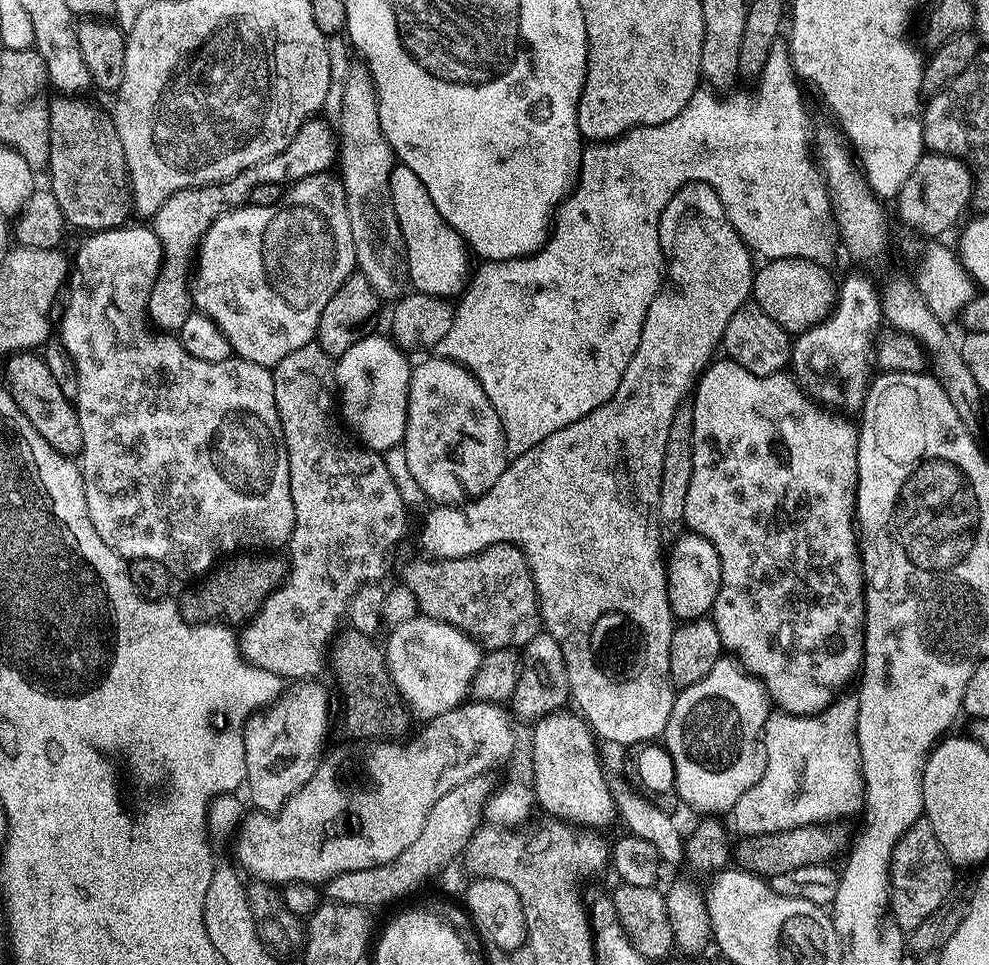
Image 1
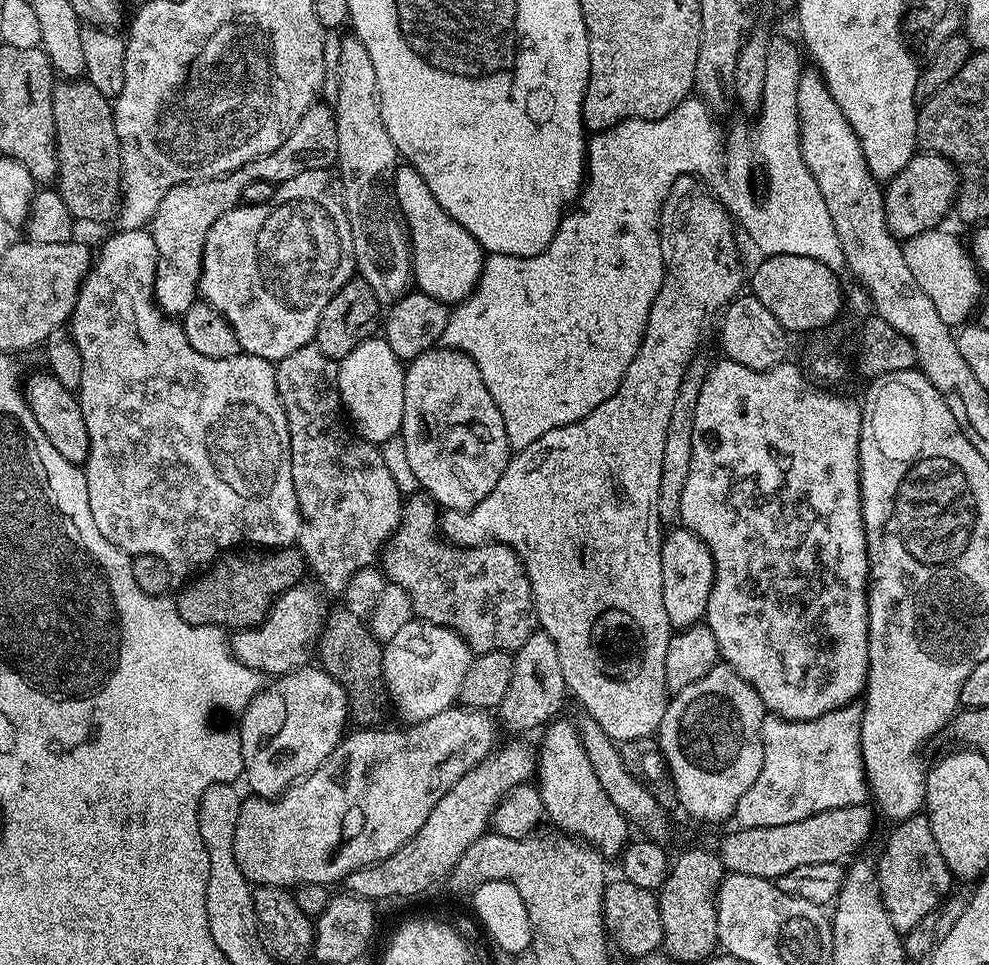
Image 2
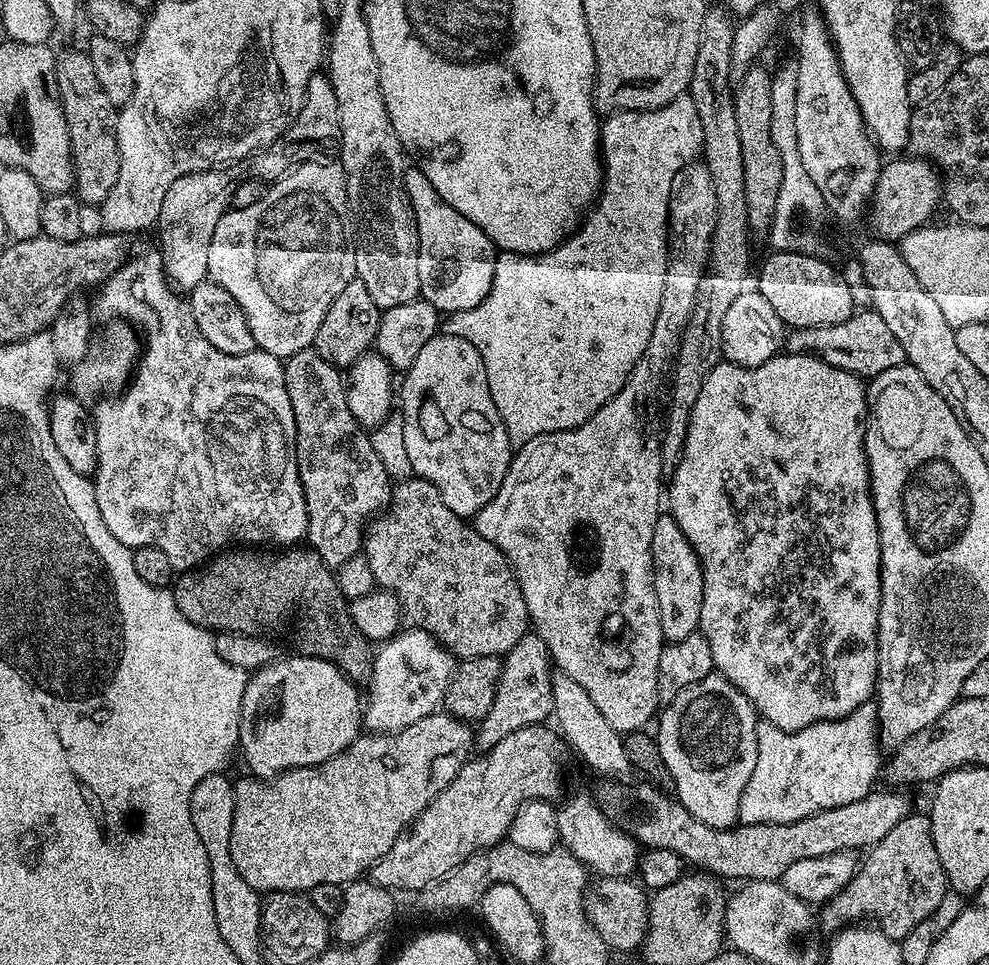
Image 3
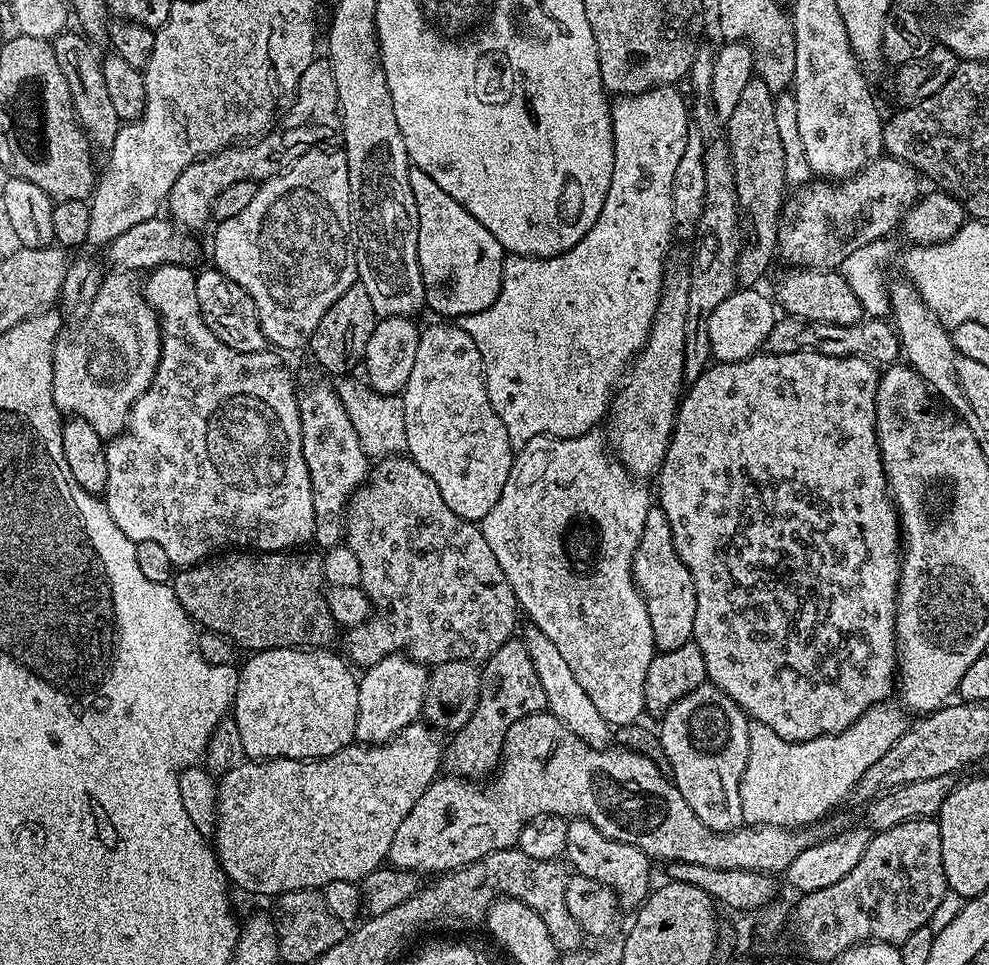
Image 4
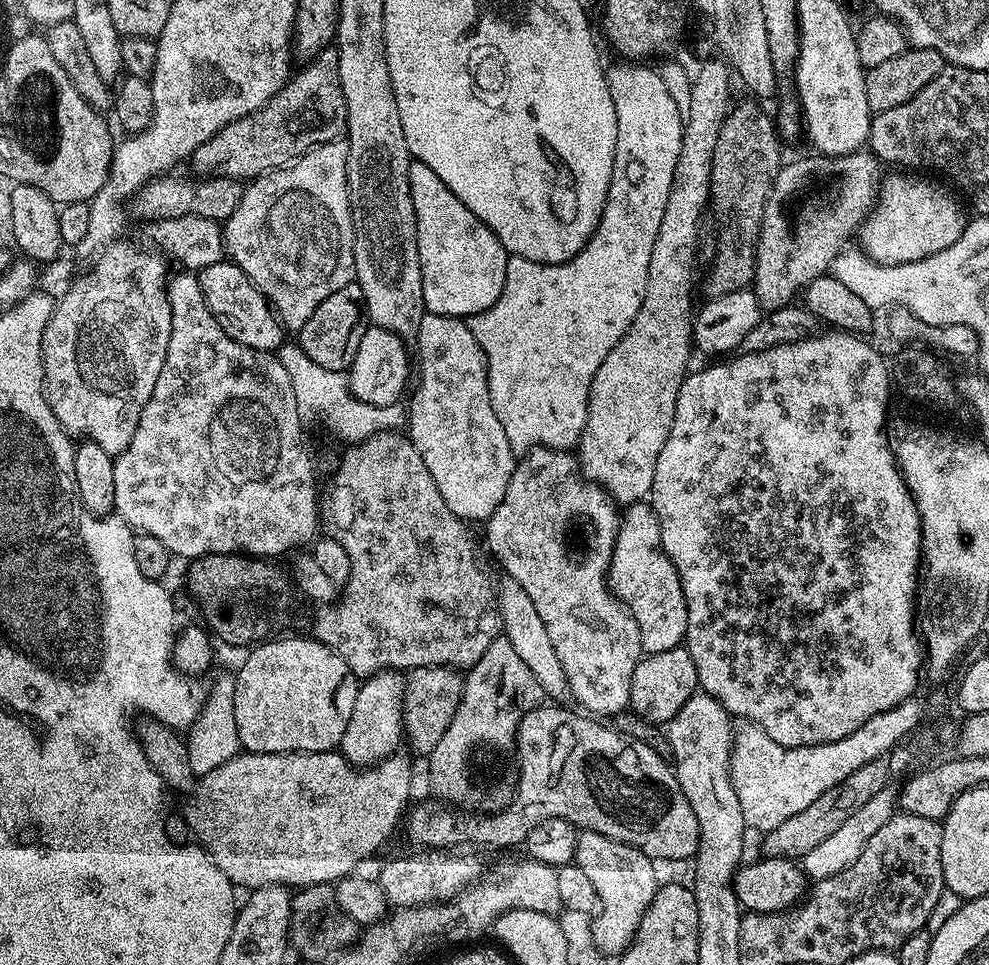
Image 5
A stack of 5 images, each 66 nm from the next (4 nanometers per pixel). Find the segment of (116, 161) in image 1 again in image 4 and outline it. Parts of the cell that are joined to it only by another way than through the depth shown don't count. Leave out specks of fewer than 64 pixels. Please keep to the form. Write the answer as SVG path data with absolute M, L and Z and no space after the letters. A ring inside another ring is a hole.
M76 30L61 32L55 40L51 41L51 45L54 58L58 58L58 67L62 69L62 74L66 78L66 86L70 86L70 98L76 121L80 123L89 141L97 149L98 147L104 148L103 150L111 149L122 121L114 111L114 105L110 102L106 91L106 81L102 79L101 57L96 56L95 50L92 49L95 47L88 37Z

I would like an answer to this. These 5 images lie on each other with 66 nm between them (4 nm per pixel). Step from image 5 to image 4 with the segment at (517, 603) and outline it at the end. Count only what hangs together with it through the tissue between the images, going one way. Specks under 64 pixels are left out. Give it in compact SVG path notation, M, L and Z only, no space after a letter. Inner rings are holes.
M528 626L528 629L522 632L522 639L530 654L530 662L534 662L534 674L538 674L538 682L542 682L542 694L546 694L547 711L552 712L554 718L558 718L558 722L566 726L566 730L578 734L582 742L595 748L609 747L610 725L606 718L602 718L602 714L598 714L598 706L590 702L590 694L582 690L578 678L574 678L569 664L562 659L558 646L554 646L554 642L550 642L550 638L546 638L546 634L542 634L542 630L535 626Z

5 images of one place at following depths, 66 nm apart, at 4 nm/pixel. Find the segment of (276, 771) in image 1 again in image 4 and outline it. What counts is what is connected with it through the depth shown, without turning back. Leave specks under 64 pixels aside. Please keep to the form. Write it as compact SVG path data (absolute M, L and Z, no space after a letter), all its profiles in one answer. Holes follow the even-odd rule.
M276 648L266 649L264 652L253 652L247 658L244 669L239 669L236 678L236 696L232 700L230 716L235 721L238 737L241 739L244 756L253 760L321 760L324 756L334 754L338 750L348 747L356 740L356 723L358 722L358 676L352 673L349 661L343 655L335 656L332 650L317 650L314 648Z

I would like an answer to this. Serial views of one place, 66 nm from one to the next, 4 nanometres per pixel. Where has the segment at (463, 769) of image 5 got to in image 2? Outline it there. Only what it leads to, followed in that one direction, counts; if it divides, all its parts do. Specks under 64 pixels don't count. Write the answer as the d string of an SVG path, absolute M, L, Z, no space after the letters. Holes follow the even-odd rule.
M543 630L534 631L521 648L515 649L512 656L510 690L500 703L499 723L503 727L505 724L512 732L524 732L527 728L543 729L549 721L561 715L560 707L564 704L564 696L566 697L566 689L562 662L558 662L558 650L550 634Z

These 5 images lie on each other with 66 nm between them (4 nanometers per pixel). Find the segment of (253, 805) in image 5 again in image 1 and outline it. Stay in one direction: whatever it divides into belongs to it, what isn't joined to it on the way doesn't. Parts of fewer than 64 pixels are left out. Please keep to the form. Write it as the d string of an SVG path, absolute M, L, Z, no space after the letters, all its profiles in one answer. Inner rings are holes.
M476 700L465 702L427 721L416 740L373 743L372 760L368 760L368 776L372 776L372 780L368 780L368 792L348 792L348 788L336 788L336 780L332 780L332 768L328 768L328 764L324 764L324 768L316 768L320 776L312 776L310 782L298 790L298 794L291 796L282 811L270 815L252 810L245 815L236 844L236 856L241 864L239 867L245 873L248 871L253 881L273 886L320 886L338 874L389 864L398 858L398 854L402 854L402 850L414 846L418 834L422 834L422 826L426 826L426 818L430 818L430 810L434 810L434 802L438 802L442 794L454 790L454 786L462 786L462 782L488 774L491 768L511 758L516 748L516 728L512 720L513 713L504 704Z

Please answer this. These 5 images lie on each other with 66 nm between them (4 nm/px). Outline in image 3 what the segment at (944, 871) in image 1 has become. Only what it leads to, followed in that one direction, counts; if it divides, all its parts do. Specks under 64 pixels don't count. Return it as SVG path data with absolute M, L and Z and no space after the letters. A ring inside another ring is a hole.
M913 814L902 818L882 842L867 849L865 856L868 857L865 860L863 857L856 877L819 909L819 927L825 933L835 934L842 928L859 925L863 916L869 916L875 927L898 942L906 938L918 922L934 914L938 902L950 891L942 862L938 862L938 850L934 850L931 815Z

